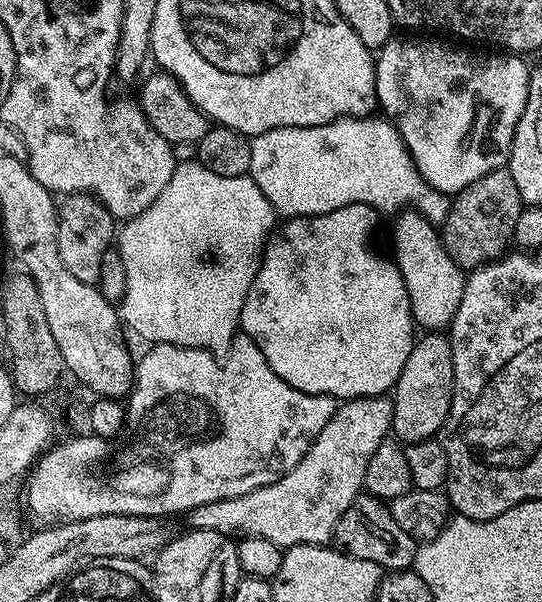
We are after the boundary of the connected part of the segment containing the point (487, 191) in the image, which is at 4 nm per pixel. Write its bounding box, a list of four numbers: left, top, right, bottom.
[442,168,522,272]

